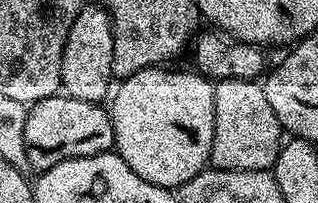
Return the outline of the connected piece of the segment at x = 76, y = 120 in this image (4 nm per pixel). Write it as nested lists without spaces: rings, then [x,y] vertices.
[[[63,93],[51,95],[28,107],[24,136],[28,150],[27,166],[33,167],[36,173],[48,171],[62,161],[100,155],[114,147],[114,125],[109,108],[90,101],[78,101]]]

